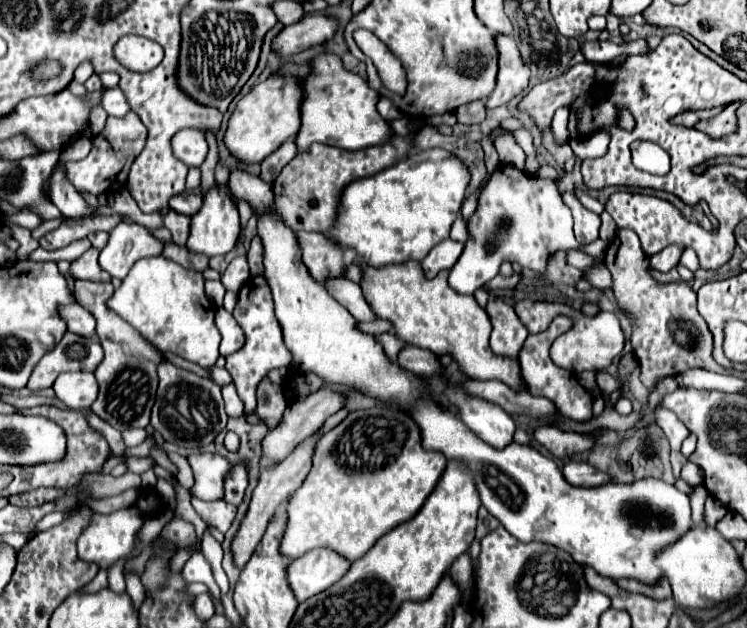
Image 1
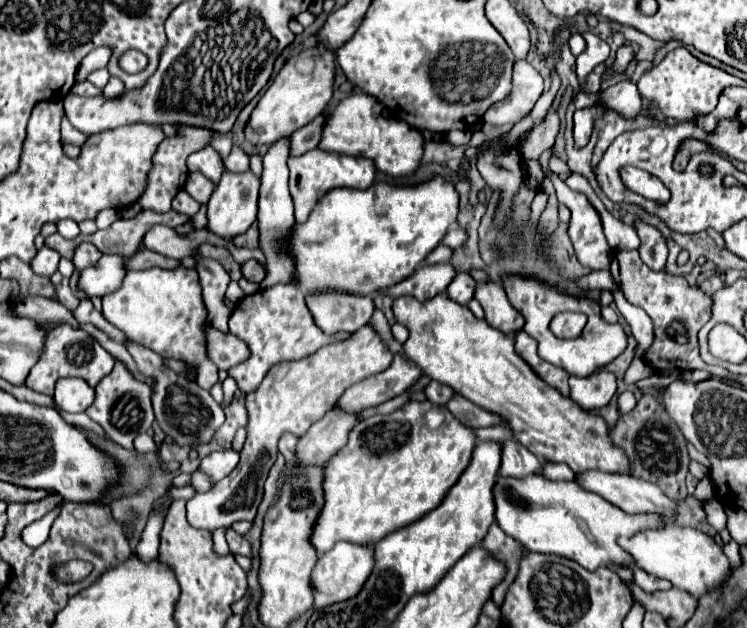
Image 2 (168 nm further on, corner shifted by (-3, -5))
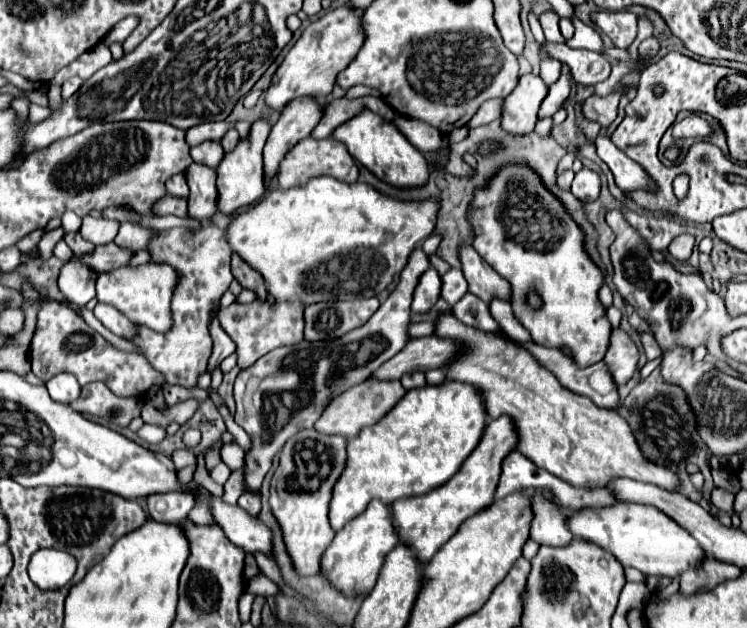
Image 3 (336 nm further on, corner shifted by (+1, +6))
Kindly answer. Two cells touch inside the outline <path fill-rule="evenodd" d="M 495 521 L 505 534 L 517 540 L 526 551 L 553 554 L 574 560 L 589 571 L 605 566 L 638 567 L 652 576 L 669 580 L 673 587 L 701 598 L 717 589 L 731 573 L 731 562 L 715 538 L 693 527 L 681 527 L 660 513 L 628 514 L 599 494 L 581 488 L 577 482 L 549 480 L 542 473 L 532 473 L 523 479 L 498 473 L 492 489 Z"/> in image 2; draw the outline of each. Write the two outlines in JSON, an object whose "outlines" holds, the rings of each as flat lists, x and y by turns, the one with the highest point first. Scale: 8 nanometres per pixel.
{"outlines":[[[498,473,492,493,494,523,526,551,565,557,589,571,603,566,635,567,634,559,618,540,646,529,666,528,671,522,660,513,628,514,599,494,581,488,577,482,549,480,542,473,532,473,523,479]],[[670,522,666,528,646,529,630,538,622,537,619,545,634,559,635,567,652,576,669,580,673,587,701,598,717,589,731,573,731,562,715,538,693,527,681,527]]]}

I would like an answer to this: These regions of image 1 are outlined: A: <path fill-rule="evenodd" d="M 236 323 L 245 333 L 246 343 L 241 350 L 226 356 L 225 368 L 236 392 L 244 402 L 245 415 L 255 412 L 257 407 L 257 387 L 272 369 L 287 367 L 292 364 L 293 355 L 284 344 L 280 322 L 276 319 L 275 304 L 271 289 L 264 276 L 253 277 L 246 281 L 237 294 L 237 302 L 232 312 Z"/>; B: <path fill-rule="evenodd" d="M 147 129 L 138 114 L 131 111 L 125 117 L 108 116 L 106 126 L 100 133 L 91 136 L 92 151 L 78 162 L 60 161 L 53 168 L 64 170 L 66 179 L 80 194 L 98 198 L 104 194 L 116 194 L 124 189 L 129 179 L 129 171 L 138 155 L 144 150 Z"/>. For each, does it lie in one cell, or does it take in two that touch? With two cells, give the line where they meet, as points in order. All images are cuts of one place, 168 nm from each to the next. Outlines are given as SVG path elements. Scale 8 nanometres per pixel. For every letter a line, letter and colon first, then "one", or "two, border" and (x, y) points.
A: one
B: one

